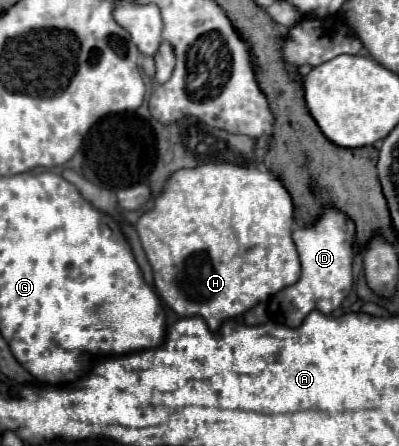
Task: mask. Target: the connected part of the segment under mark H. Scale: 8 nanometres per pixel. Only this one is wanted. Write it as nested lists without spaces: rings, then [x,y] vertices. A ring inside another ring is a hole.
[[[252,160],[210,162],[196,168],[176,170],[160,196],[154,198],[152,210],[136,222],[142,248],[154,272],[154,286],[166,306],[180,316],[200,316],[212,332],[232,318],[242,316],[274,292],[298,282],[300,260],[292,242],[294,206],[282,180],[272,172],[262,172]]]

